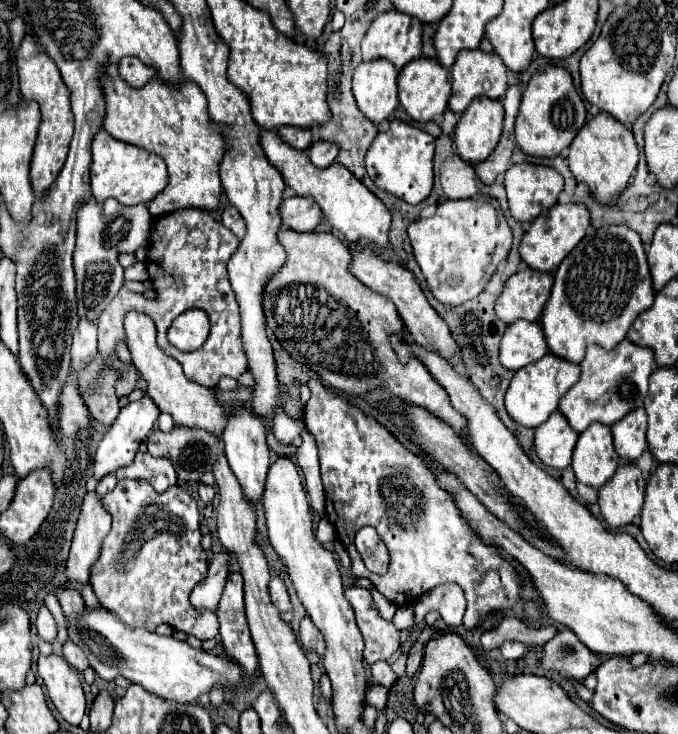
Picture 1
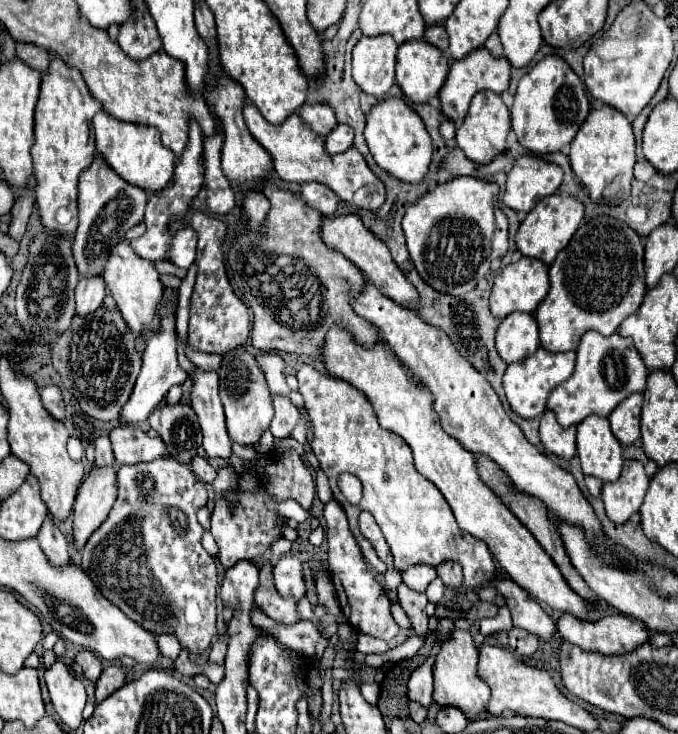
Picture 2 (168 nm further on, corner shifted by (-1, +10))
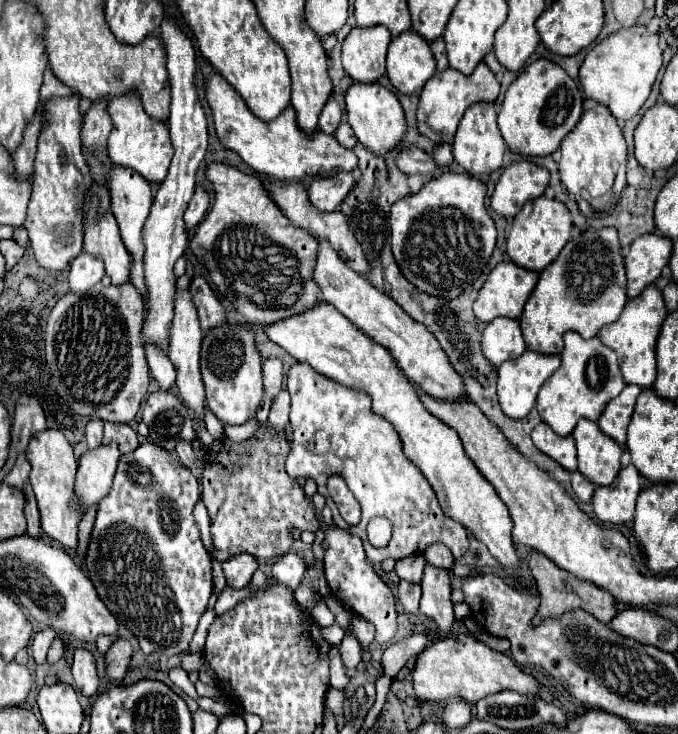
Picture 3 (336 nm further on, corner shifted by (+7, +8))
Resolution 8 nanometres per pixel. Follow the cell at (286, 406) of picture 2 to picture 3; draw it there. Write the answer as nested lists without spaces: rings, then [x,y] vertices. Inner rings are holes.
[[[278,358],[264,360],[262,374],[264,374],[264,394],[268,398],[278,398],[278,394],[282,392],[282,362]]]

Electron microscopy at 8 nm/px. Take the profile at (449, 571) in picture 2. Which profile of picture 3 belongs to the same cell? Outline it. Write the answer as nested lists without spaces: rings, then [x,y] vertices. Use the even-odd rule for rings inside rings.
[[[432,544],[432,546],[424,552],[424,558],[426,558],[428,564],[432,564],[432,566],[436,566],[436,568],[452,570],[452,566],[454,566],[452,552],[450,552],[444,544]]]

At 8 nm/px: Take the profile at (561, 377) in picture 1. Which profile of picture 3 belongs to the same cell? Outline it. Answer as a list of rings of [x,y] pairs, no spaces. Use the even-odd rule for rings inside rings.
[[[526,350],[520,358],[510,360],[498,368],[498,400],[500,408],[508,418],[524,418],[536,404],[536,396],[544,380],[548,380],[550,374],[554,374],[560,368],[562,360],[560,356],[546,356],[538,352]]]

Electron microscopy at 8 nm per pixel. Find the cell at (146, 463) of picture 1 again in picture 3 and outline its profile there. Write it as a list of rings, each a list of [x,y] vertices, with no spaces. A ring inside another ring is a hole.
[[[106,422],[104,424],[104,444],[112,444],[112,442],[118,444],[120,454],[130,454],[140,446],[138,434],[128,424]]]

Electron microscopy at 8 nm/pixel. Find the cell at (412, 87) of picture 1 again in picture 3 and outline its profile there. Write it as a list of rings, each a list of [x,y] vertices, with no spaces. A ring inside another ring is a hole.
[[[414,30],[392,38],[388,46],[388,78],[402,94],[416,94],[434,76],[436,60],[428,42]]]

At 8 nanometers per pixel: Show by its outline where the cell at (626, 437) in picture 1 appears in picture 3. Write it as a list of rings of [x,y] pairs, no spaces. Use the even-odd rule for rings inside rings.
[[[628,384],[616,398],[608,402],[602,416],[598,418],[598,426],[602,428],[602,432],[616,440],[620,446],[626,444],[626,428],[630,424],[630,416],[640,392],[642,392],[640,386]]]

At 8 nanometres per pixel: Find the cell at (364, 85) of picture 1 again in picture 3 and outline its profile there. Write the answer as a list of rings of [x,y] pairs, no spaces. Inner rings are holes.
[[[382,26],[356,28],[342,44],[342,66],[356,84],[374,84],[386,74],[390,32]]]

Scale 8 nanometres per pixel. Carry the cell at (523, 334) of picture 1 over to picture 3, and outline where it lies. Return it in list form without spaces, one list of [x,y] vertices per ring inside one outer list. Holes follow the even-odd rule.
[[[512,318],[492,320],[482,334],[482,352],[494,366],[522,356],[522,352],[526,352],[526,342],[520,322]]]

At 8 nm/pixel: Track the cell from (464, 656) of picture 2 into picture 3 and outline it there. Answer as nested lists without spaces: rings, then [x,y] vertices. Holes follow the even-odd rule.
[[[426,564],[424,576],[422,576],[422,597],[419,611],[432,618],[438,626],[438,636],[446,638],[452,632],[452,626],[456,622],[452,600],[450,600],[450,578],[448,572],[442,568],[434,568]]]

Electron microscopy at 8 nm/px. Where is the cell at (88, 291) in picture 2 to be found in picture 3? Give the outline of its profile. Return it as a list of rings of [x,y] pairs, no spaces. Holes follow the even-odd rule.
[[[82,252],[70,264],[70,274],[68,274],[70,292],[72,294],[86,294],[94,284],[98,284],[102,280],[102,276],[104,276],[102,260]]]

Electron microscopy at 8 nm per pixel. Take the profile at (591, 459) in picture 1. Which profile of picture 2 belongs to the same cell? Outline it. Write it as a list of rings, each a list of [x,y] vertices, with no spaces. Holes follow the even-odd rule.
[[[588,416],[582,424],[578,424],[578,458],[582,462],[582,470],[586,476],[594,476],[600,478],[602,482],[614,482],[618,480],[620,472],[622,472],[622,444],[614,438],[608,418],[602,416]]]

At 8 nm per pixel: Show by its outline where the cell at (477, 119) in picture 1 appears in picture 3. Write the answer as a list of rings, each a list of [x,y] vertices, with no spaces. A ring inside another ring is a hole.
[[[476,102],[476,104],[472,104],[464,112],[464,118],[460,120],[460,126],[458,126],[454,142],[452,142],[454,160],[472,176],[492,174],[492,172],[502,168],[504,150],[506,150],[506,142],[504,142],[498,126],[496,126],[494,104],[490,104],[490,102]]]

